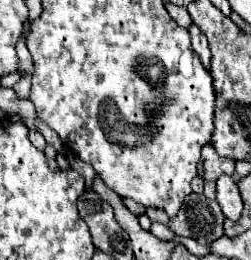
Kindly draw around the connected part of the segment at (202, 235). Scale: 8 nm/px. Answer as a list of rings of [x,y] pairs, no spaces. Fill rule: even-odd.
[[[190,194],[184,200],[176,218],[168,218],[158,208],[148,208],[146,214],[152,222],[166,224],[176,236],[194,238],[200,244],[212,244],[224,232],[224,214],[220,206],[216,204],[216,200],[208,200],[202,194]]]

